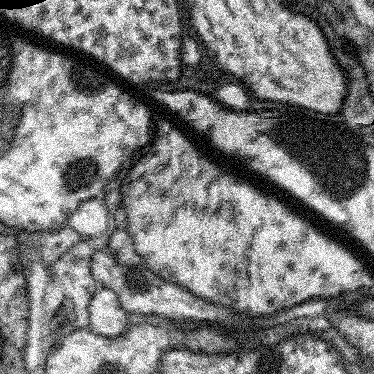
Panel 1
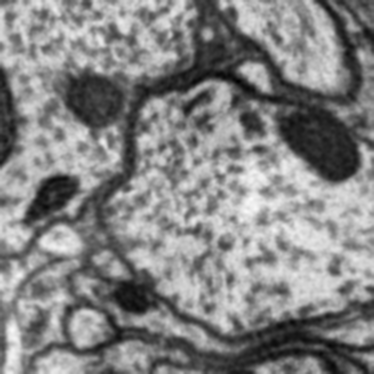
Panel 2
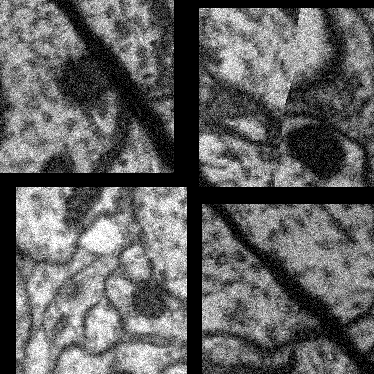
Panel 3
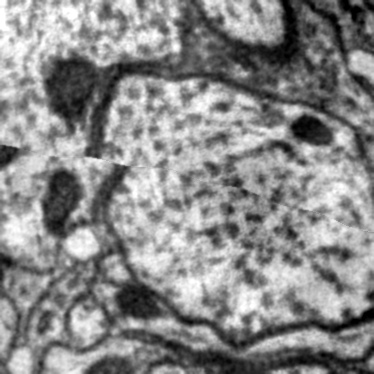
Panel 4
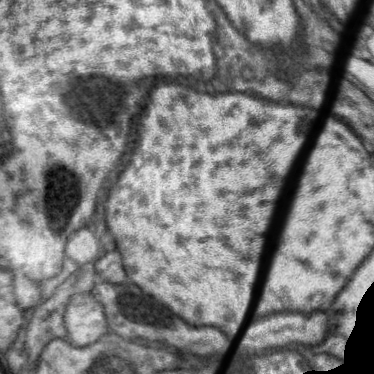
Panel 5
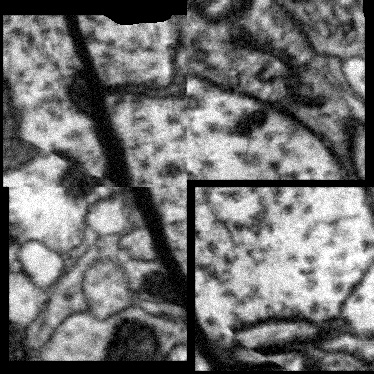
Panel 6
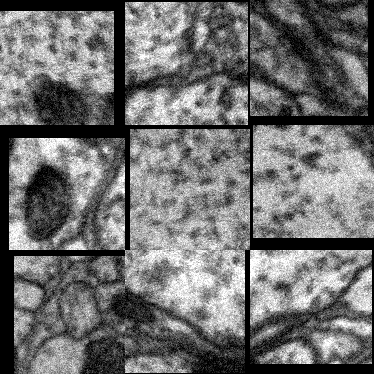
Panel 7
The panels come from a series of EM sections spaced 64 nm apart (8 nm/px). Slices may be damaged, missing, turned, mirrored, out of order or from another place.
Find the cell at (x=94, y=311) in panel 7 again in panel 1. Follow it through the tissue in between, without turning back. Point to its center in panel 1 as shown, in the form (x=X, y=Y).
(x=109, y=320)

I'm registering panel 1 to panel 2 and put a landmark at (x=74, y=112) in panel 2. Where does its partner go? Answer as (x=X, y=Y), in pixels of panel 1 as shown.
(x=72, y=86)

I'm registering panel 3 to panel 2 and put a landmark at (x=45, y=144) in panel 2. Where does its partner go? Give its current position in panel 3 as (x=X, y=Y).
(x=34, y=128)

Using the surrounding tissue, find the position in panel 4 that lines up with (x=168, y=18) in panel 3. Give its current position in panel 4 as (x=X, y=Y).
(x=191, y=0)

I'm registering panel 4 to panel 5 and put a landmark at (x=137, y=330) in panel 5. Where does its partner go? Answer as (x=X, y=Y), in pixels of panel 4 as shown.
(x=135, y=326)

